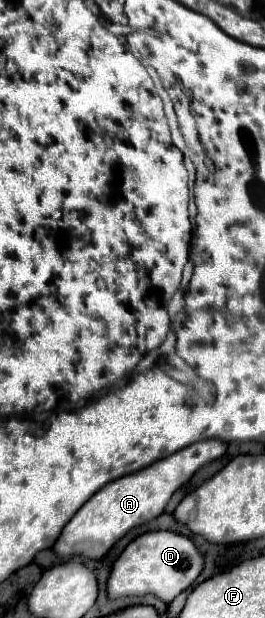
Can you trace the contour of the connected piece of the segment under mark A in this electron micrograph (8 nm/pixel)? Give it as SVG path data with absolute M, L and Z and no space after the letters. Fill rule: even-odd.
M220 440L196 442L194 446L188 446L168 458L162 458L144 470L138 470L134 474L122 476L106 484L62 528L62 534L54 544L54 552L62 558L84 556L84 558L100 560L132 528L158 518L164 512L164 506L172 498L172 494L178 488L182 488L198 468L220 458L224 452L226 452L226 444Z

